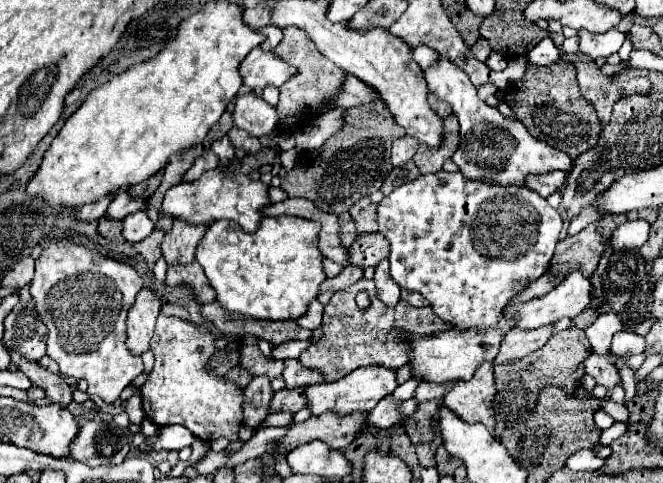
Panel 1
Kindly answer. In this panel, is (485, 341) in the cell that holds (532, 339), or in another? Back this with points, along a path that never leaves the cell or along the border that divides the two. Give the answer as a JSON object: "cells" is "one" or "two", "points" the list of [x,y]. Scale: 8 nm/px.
{"cells":"two","points":[[493,362],[494,358],[496,358],[498,352],[500,351],[500,346],[502,340],[504,339],[505,333],[511,332],[512,328],[515,327]]}

